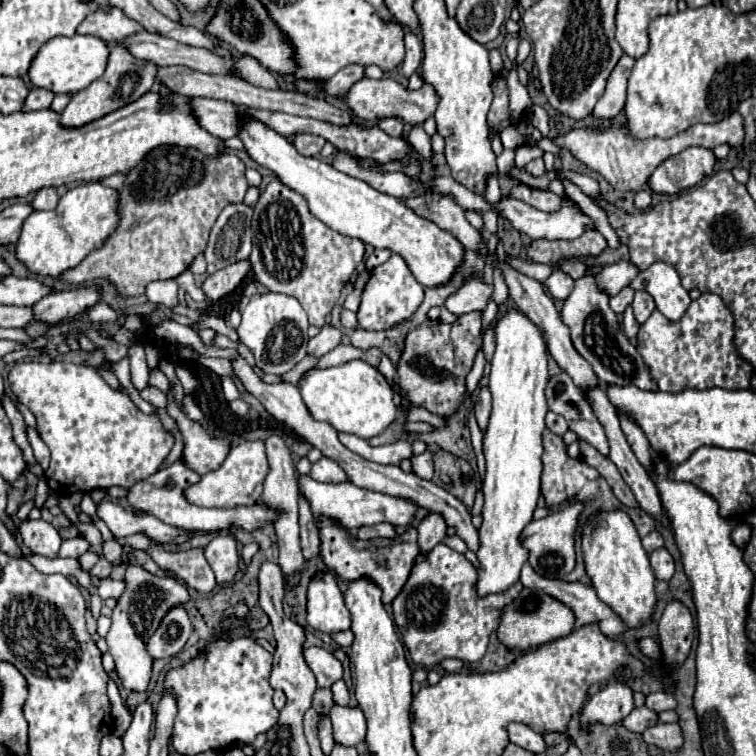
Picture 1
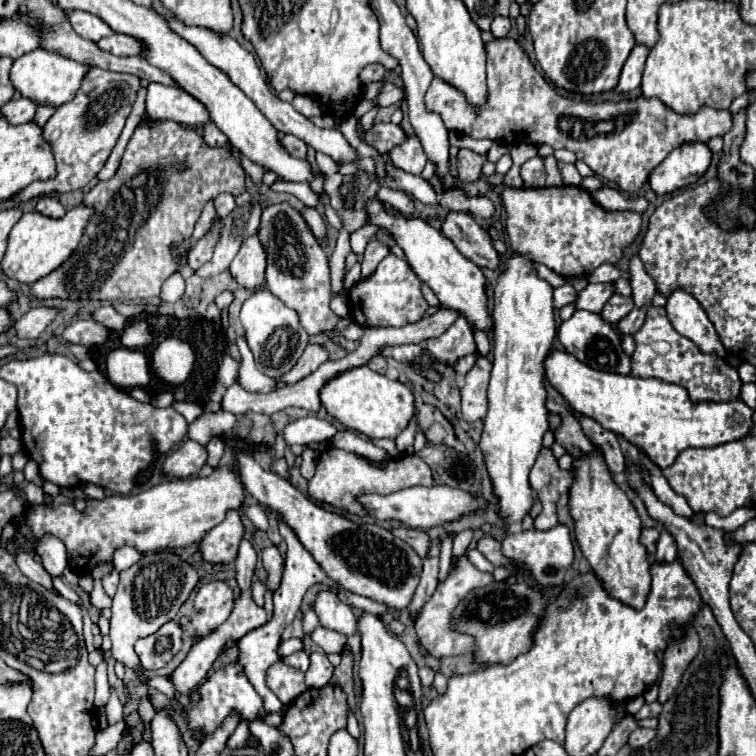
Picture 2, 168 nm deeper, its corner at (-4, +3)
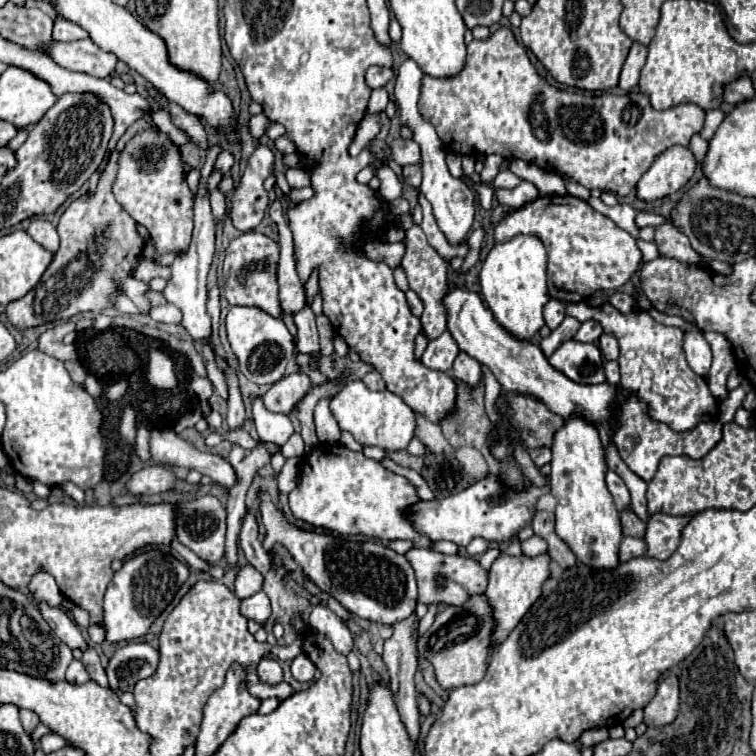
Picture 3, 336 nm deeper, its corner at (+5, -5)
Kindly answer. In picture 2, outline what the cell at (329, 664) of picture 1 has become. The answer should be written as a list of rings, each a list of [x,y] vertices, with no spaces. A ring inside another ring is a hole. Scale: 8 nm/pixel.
[[[311,653],[311,665],[305,675],[307,687],[323,687],[329,683],[333,675],[333,665],[329,663],[325,653]]]

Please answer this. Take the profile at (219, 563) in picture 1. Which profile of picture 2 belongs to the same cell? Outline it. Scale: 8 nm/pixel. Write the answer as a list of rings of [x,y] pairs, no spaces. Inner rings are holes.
[[[229,509],[225,519],[213,529],[209,529],[199,541],[203,559],[211,563],[233,563],[241,537],[243,523],[239,519],[239,511]]]

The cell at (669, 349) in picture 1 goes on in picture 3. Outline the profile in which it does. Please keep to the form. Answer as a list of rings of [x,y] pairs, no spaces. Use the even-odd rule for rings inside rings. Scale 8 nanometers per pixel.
[[[570,303],[566,313],[580,321],[596,319],[606,333],[616,335],[620,343],[620,387],[624,391],[636,391],[638,397],[650,405],[652,419],[670,425],[674,431],[688,431],[694,429],[696,423],[718,419],[718,399],[710,393],[706,379],[688,367],[682,351],[682,331],[678,327],[660,325],[642,309],[622,315],[610,303],[600,307]]]

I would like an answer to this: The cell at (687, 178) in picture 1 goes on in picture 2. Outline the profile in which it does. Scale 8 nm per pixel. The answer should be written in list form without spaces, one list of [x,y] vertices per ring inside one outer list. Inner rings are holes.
[[[685,143],[673,149],[649,175],[649,185],[657,195],[667,195],[697,183],[711,163],[705,143]]]

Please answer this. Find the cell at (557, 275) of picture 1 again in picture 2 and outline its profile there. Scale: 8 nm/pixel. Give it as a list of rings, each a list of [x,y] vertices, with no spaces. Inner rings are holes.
[[[563,285],[563,287],[555,289],[553,299],[555,299],[555,307],[561,309],[561,307],[565,307],[565,305],[577,301],[577,291],[575,291],[575,287],[567,287],[567,285]]]

